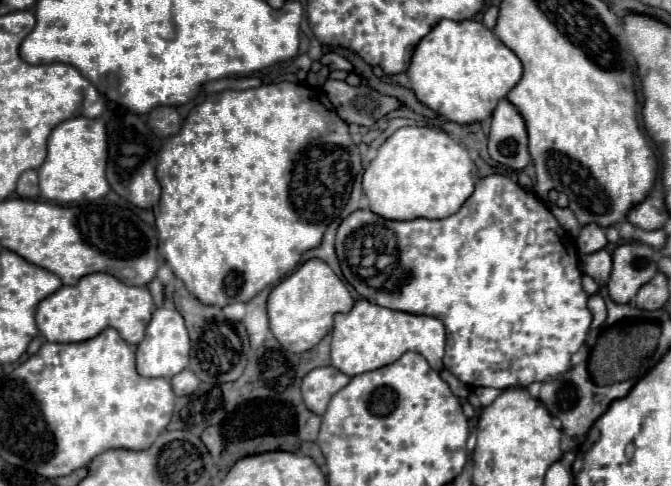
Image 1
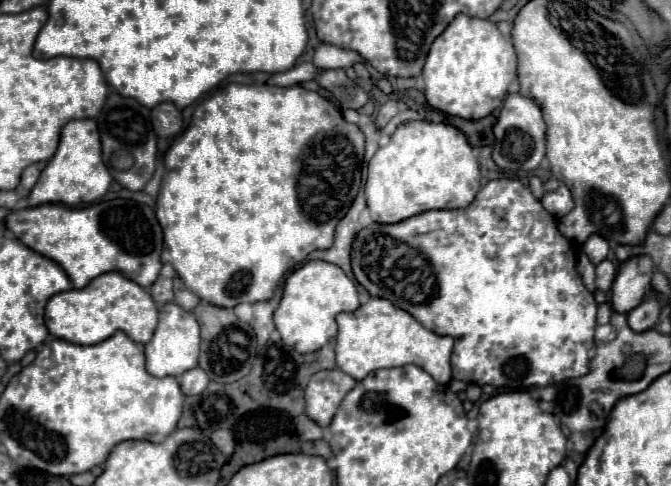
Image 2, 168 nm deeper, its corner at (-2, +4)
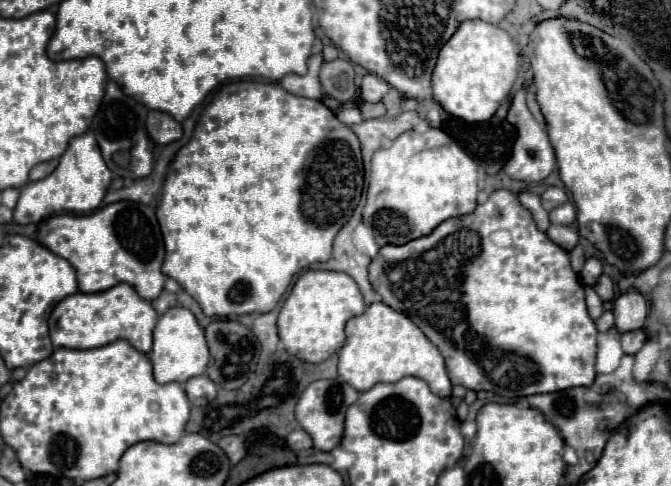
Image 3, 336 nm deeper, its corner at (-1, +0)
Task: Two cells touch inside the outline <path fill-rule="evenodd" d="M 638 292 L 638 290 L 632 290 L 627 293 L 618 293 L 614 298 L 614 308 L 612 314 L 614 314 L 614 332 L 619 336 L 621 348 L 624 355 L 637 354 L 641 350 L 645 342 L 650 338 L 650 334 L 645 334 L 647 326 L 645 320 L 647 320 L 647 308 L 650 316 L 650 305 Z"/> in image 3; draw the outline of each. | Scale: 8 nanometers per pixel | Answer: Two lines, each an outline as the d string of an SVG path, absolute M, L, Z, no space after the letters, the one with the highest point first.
M638 290L616 295L612 310L615 334L626 334L647 328L645 320L647 320L647 308L650 316L650 305L645 299Z
M640 329L626 332L626 334L618 334L624 355L634 356L641 350L642 346L650 338L650 334L645 334L646 332L647 330Z

